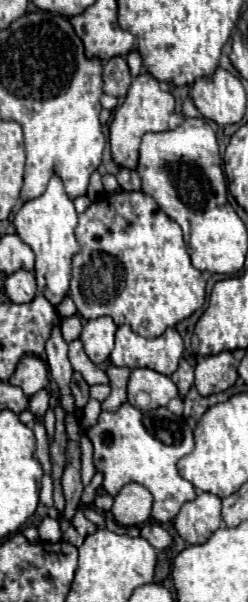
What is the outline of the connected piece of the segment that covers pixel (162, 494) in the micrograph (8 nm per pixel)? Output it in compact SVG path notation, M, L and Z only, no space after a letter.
M126 402L116 412L102 412L86 436L94 444L94 466L104 474L102 490L106 494L116 496L128 482L146 486L154 496L152 518L160 524L174 520L180 506L196 498L194 486L176 470L176 462L194 450L192 430L184 418L174 416L168 408L140 410Z

